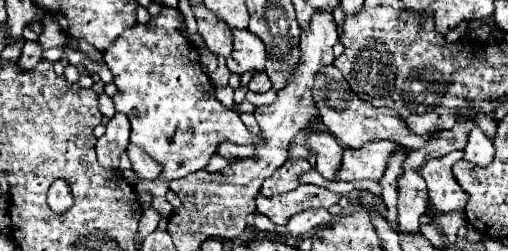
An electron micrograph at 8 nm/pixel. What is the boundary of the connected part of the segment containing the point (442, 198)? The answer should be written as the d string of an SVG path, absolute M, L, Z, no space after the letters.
M453 151L445 157L431 159L423 169L419 169L419 175L427 181L427 191L433 207L441 213L447 211L463 211L467 203L467 193L463 193L461 185L453 177L453 163L463 159L463 151Z

